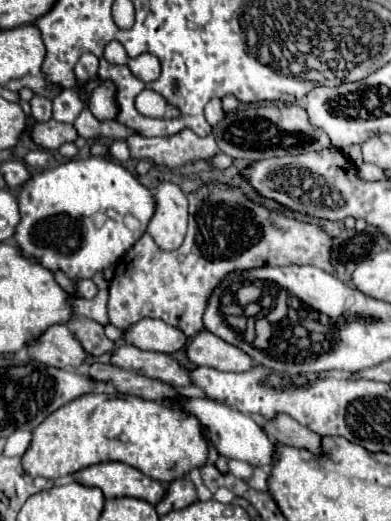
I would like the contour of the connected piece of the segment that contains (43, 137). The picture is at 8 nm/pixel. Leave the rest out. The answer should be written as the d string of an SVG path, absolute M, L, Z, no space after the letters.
M48 120L48 122L32 124L30 138L38 146L42 146L44 150L56 150L64 142L74 142L78 138L78 134L76 134L72 124L62 124L62 122L56 122L56 120Z

